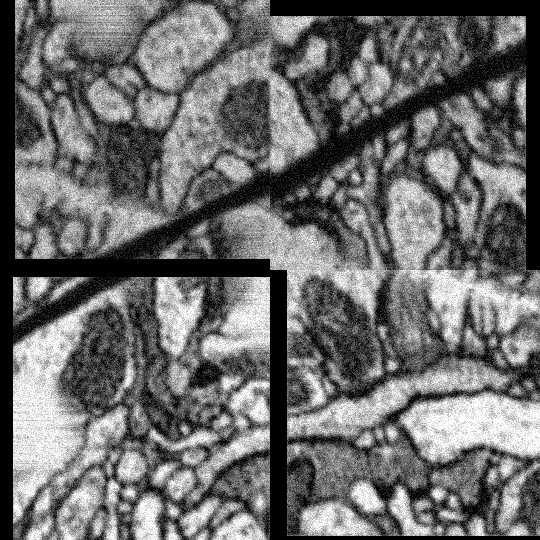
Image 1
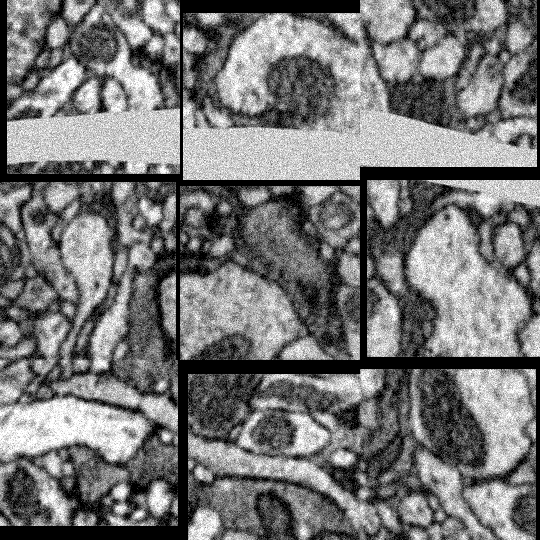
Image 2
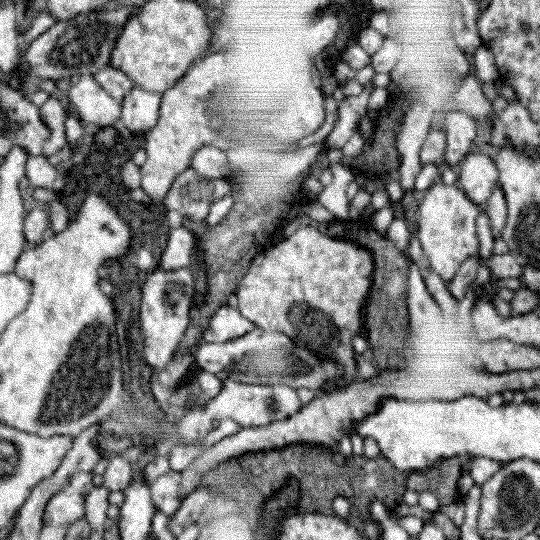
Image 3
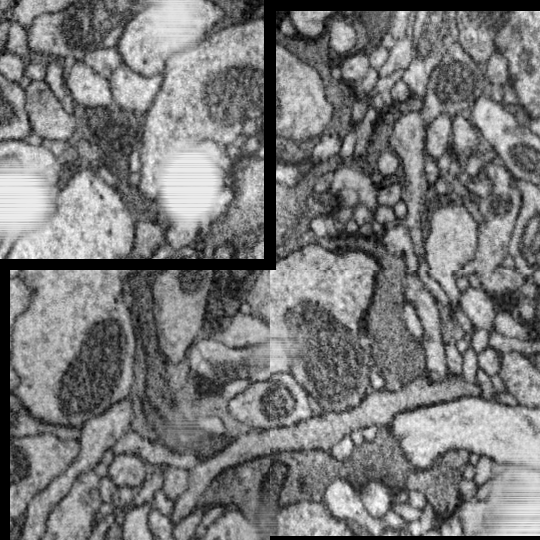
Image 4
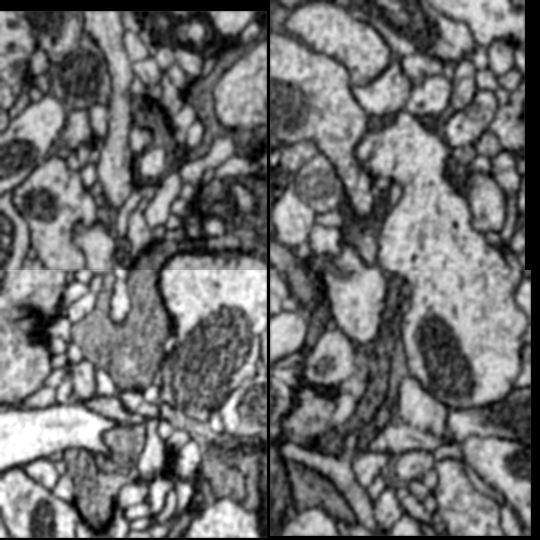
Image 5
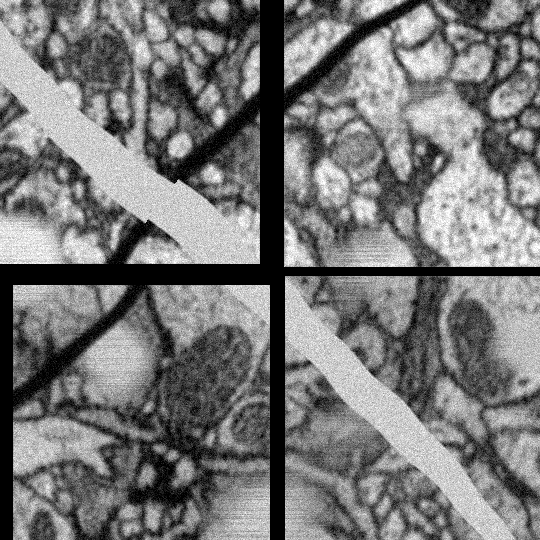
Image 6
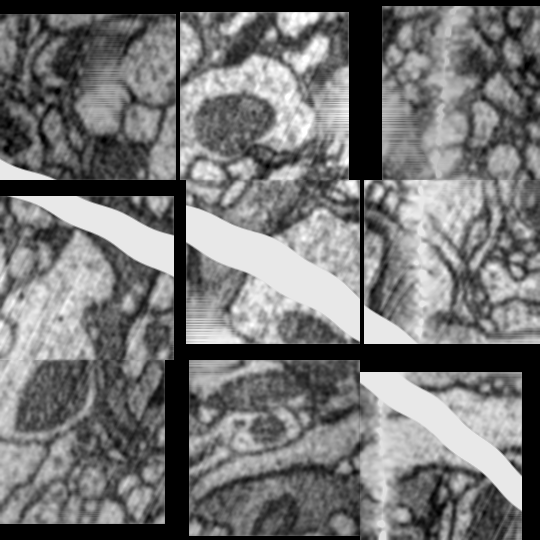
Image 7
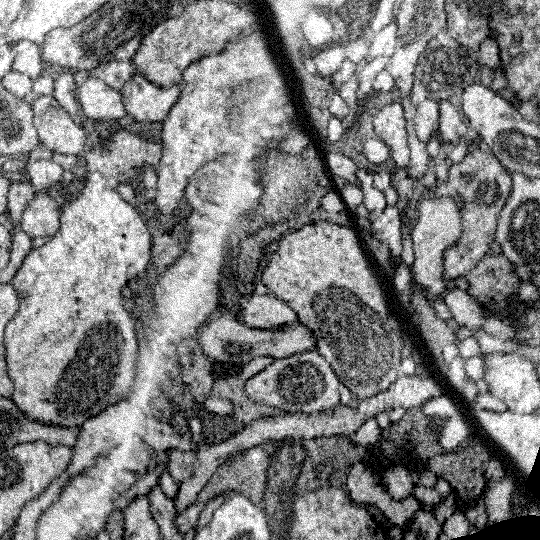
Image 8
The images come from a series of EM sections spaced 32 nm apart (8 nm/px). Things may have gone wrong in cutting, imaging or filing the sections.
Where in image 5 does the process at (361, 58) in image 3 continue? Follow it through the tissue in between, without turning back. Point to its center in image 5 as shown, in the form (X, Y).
(191, 62)

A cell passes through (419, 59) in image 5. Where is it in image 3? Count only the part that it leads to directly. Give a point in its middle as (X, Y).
(115, 82)

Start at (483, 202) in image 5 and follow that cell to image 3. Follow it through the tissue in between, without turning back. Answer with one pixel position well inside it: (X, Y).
(36, 224)

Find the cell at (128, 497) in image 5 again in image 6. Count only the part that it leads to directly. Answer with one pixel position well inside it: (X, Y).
(132, 510)

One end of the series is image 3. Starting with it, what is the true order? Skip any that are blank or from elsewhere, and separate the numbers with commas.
3, 7, 1, 2, 4, 8, 6, 5

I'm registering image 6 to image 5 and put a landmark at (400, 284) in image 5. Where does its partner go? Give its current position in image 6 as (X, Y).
(431, 262)

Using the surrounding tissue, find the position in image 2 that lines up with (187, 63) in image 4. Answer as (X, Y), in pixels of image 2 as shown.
(349, 54)

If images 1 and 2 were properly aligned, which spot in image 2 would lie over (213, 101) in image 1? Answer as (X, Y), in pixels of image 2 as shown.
(345, 77)

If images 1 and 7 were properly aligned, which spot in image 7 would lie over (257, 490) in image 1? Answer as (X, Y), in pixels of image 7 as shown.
(237, 516)

